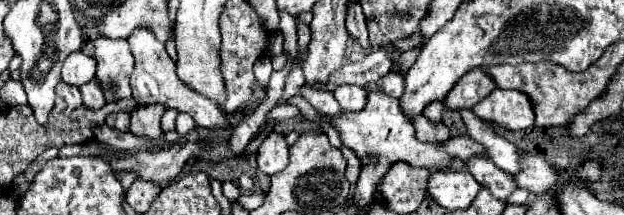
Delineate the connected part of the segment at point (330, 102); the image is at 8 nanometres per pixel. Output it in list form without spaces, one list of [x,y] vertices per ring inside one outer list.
[[[300,86],[300,96],[304,96],[322,114],[336,116],[336,114],[342,112],[342,108],[334,100],[332,92],[322,92],[322,90],[314,90],[314,88],[308,88],[308,86]]]

